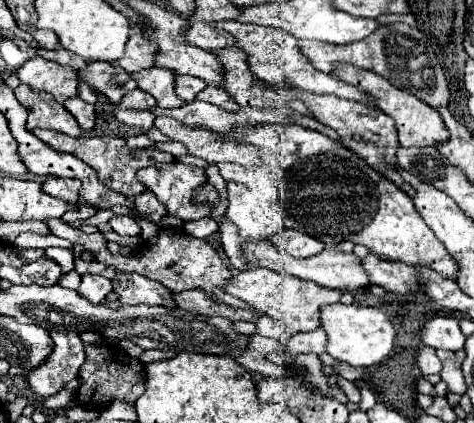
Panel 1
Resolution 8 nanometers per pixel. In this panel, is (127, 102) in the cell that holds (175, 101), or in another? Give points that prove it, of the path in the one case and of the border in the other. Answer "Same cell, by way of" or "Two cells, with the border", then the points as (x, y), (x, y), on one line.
Two cells, with the border (138, 87), (141, 90), (143, 90), (143, 92), (148, 92), (149, 94), (151, 94), (153, 98), (155, 98), (156, 107)

